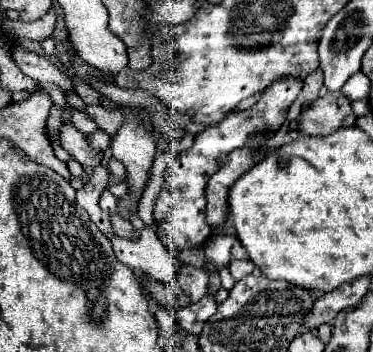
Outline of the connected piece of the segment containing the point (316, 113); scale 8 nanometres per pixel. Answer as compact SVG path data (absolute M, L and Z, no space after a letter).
M327 93L311 103L299 115L299 129L303 135L331 135L341 127L353 127L357 115L351 109L351 101L341 93Z

